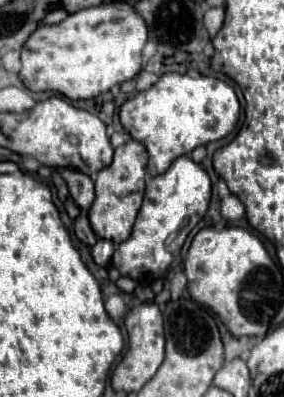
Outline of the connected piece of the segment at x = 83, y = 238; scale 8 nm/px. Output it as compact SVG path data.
M78 216L74 222L76 237L85 245L93 247L97 242L97 236L91 228L89 220L85 216Z

